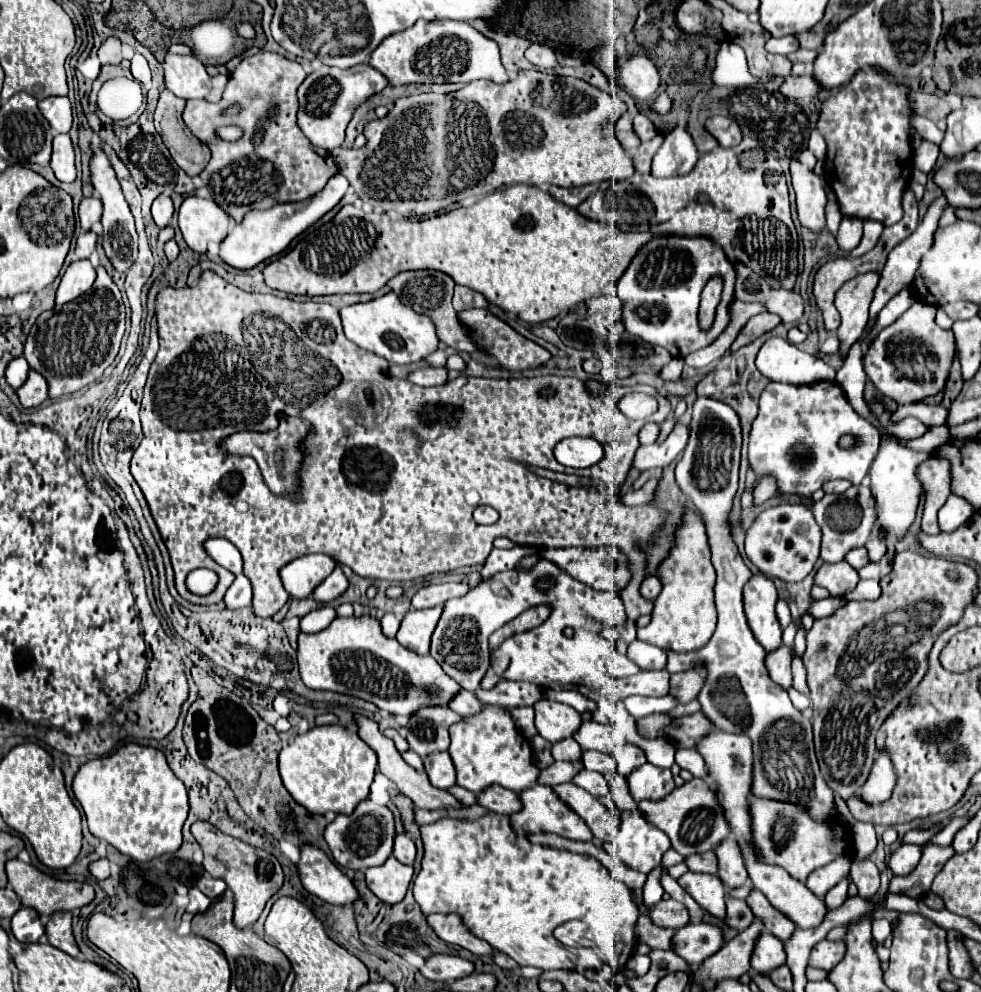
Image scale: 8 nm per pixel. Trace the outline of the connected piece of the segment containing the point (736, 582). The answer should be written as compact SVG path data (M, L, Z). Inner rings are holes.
M697 396L697 400L693 402L689 442L683 450L681 460L677 462L675 478L677 478L681 492L685 496L689 496L689 500L695 504L695 508L701 512L701 518L705 520L705 528L707 528L707 536L709 536L709 548L711 548L711 562L713 562L715 572L717 572L715 604L717 604L717 612L719 612L719 622L717 622L715 634L711 636L711 640L701 650L693 650L689 654L677 654L677 652L667 650L667 670L673 674L673 672L689 670L695 664L707 666L709 676L707 676L707 682L705 682L703 690L699 692L697 700L701 702L703 714L709 720L713 720L719 730L733 732L733 734L747 734L751 738L751 742L753 742L751 792L753 794L759 794L761 798L777 798L783 802L801 802L801 804L809 806L809 812L813 814L813 818L827 818L829 810L833 808L833 792L829 790L829 786L825 784L825 780L819 774L819 764L817 764L815 750L813 750L811 720L807 720L791 704L787 692L769 678L765 664L763 664L763 658L767 652L755 640L751 628L747 626L747 618L743 612L741 590L743 590L745 582L749 580L751 570L745 566L745 562L739 554L739 548L733 540L731 522L729 522L733 498L737 494L739 456L741 456L741 424L739 424L737 412L731 406L727 406L725 402L719 402L719 400L709 398L709 396Z

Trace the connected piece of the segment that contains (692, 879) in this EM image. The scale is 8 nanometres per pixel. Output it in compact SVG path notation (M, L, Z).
M687 872L677 882L705 912L715 918L725 918L725 888L717 876Z

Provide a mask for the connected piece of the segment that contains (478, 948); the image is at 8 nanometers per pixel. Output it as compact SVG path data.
M431 914L427 916L427 922L445 942L457 944L479 956L493 956L493 948L485 940L473 936L457 914Z

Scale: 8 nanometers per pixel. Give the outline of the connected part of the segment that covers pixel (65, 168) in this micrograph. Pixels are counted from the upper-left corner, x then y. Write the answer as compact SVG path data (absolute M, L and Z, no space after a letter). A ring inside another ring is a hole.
M57 134L53 138L53 156L51 168L61 182L73 182L77 176L75 170L75 150L69 134Z

